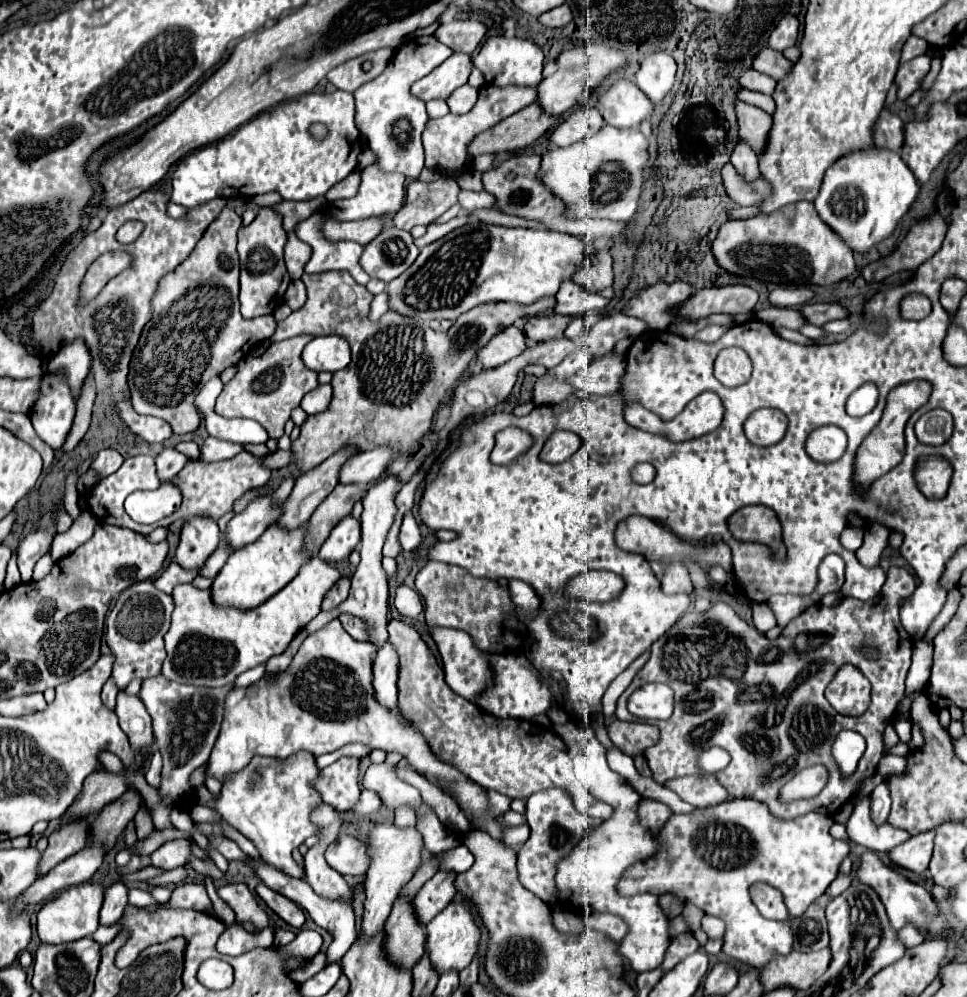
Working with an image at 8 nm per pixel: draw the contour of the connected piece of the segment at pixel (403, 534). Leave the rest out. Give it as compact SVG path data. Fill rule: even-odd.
M408 513L402 521L402 527L400 527L400 543L402 543L402 549L404 551L412 551L420 545L422 541L422 533L420 533L420 523L418 519Z

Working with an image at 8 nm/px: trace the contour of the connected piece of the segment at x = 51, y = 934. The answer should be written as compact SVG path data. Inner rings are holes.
M82 883L82 885L74 885L66 891L62 891L56 897L52 897L50 901L46 901L42 905L42 909L38 911L38 925L36 925L42 943L66 943L66 941L90 937L100 925L98 911L102 907L102 891L104 891L104 887L100 887L100 885Z

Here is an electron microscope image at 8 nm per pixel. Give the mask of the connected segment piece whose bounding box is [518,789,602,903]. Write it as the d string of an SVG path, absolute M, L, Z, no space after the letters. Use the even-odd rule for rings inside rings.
M544 789L528 797L526 803L526 821L530 825L530 839L520 847L518 851L518 879L520 883L538 895L546 903L556 901L556 889L550 889L554 885L554 873L560 859L568 857L574 849L574 843L588 833L594 831L602 823L602 819L592 819L586 813L576 811L570 795L564 789Z

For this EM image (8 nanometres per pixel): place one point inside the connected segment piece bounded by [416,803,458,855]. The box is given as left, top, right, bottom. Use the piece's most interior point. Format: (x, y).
(436, 837)

